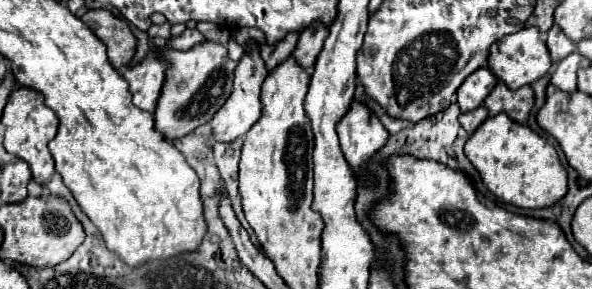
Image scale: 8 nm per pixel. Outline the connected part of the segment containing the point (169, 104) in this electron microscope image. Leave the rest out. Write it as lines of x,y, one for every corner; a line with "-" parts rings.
209,40
193,46
191,50
173,50
169,46
157,48
155,44
151,50
157,52
169,66
165,70
165,82
153,112
155,128
163,134
165,140
173,142
191,134
197,126
207,124
221,108
221,104
225,104
233,90
233,70
237,64
229,58
227,46

